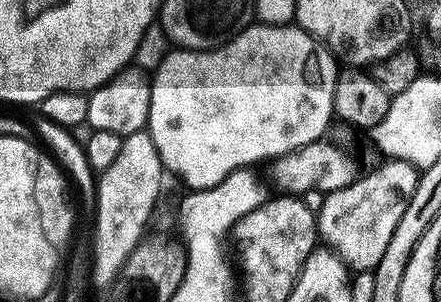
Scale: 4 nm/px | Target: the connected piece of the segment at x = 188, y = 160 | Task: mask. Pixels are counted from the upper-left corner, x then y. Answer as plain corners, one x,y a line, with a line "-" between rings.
260,23
250,24
249,28
241,30
234,36
233,40
224,42
216,49
183,49
174,48
168,52
157,69
152,74
149,87
149,123
147,132
153,137
155,147
161,156
162,166
169,169
177,177
182,177
189,184
188,188
193,191
210,189
226,180
236,169
251,167
255,161
265,161
283,157
287,153
294,153
297,149
304,148
305,145
312,144
313,141
320,141
326,136
325,128
329,125
329,120
334,120
333,111
333,90
329,88
326,81
308,81
305,76
309,73
309,64
313,61
313,52
319,49
318,42
314,41
311,34
303,31
296,24
292,25
262,25

